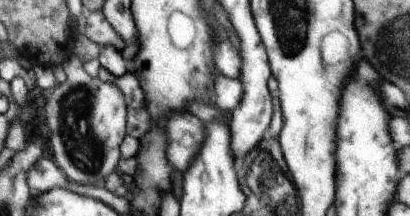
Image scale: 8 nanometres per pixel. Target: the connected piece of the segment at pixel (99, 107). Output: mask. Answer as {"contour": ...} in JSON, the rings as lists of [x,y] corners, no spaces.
{"contour":[[[74,54],[61,64],[66,81],[45,92],[42,112],[45,127],[50,130],[47,144],[52,146],[52,159],[60,170],[76,184],[100,188],[120,162],[120,144],[127,134],[127,106],[117,84],[90,76],[82,65]]]}

